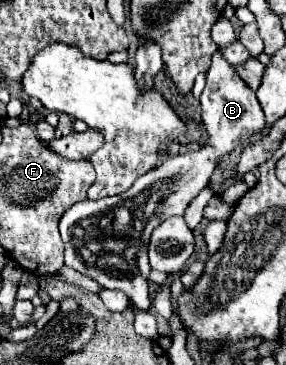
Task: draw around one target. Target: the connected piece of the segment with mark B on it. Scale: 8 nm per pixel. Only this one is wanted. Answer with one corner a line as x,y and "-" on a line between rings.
220,50
214,52
212,66
206,72
206,86
200,94
200,106
200,118
208,130
208,140
202,150
170,156
158,168
150,170
150,174
138,178
126,194
102,200
84,200
66,210
66,232
74,232
74,246
68,244
66,248
68,266
88,274
102,288
124,292
138,310
150,308
148,238
152,230
168,216
182,216
196,194
208,186
218,160
236,146
242,146
244,140
260,132
266,124
256,92
242,82
234,66
222,58

